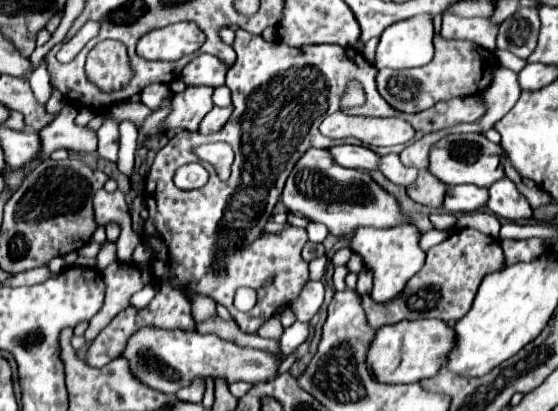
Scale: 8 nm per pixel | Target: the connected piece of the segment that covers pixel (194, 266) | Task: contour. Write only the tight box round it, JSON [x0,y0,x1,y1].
[86,29,484,367]

